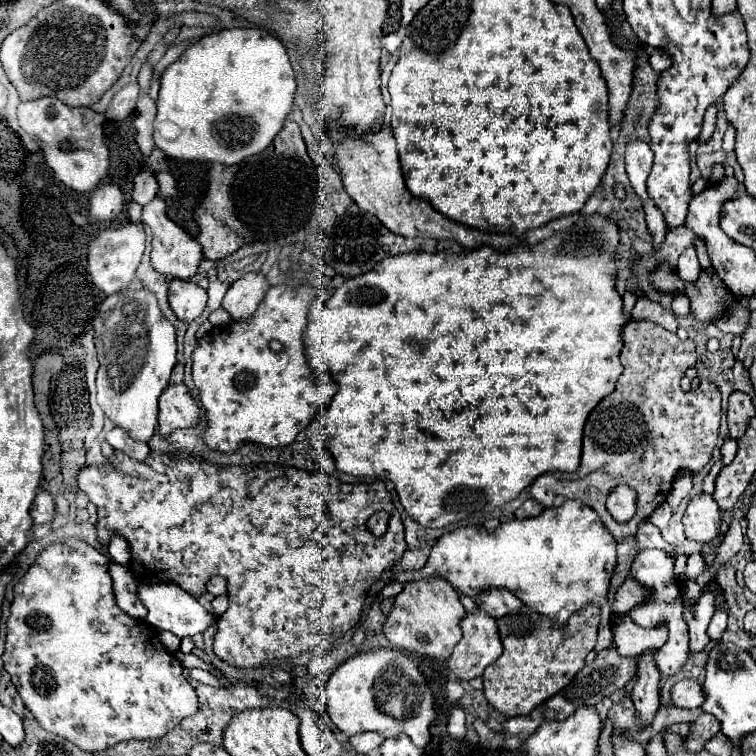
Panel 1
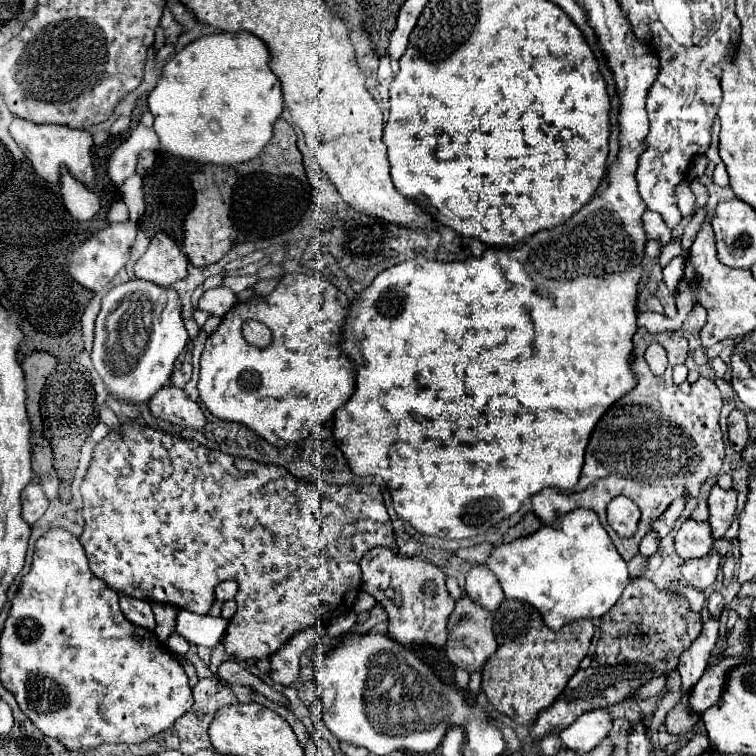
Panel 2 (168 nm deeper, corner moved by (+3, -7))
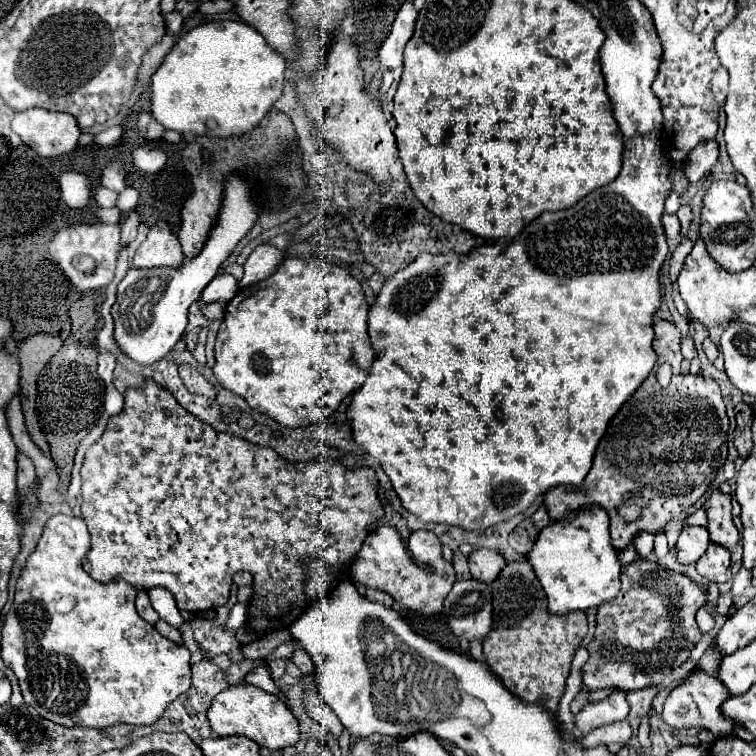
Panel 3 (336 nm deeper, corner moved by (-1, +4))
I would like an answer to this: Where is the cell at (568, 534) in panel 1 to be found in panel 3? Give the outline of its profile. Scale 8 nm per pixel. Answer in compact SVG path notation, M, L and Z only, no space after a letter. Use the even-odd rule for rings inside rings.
M594 504L582 508L574 518L548 524L536 538L528 560L548 596L548 608L552 614L588 610L616 598L622 566L618 562L618 552L612 548L608 526L608 514Z

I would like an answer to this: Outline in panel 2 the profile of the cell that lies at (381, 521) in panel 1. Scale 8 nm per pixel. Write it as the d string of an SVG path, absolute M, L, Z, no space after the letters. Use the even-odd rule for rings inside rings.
M372 547L364 559L362 567L362 587L386 609L388 613L388 637L396 639L400 645L432 645L436 649L444 647L448 639L448 617L454 611L454 599L450 597L444 573L424 561L422 557L400 557L392 549Z

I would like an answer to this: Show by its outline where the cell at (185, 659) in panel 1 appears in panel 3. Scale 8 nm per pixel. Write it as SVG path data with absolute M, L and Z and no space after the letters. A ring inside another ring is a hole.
M296 648L290 656L290 662L294 662L302 674L312 674L314 672L314 664L312 664L312 658L302 650L302 648Z

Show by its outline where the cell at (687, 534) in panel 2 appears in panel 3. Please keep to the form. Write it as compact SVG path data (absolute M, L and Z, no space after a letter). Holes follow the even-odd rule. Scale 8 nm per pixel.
M686 526L676 542L678 564L694 564L710 546L708 530L702 526Z

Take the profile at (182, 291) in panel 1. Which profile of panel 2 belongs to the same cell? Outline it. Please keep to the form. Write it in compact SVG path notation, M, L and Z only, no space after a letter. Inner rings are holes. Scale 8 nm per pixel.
M216 287L216 289L210 289L206 291L200 301L198 301L198 309L202 311L210 311L212 315L218 315L218 317L224 317L234 305L236 305L236 295L226 289L226 287Z

